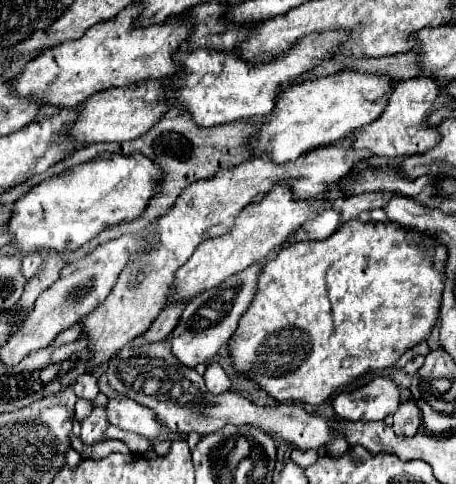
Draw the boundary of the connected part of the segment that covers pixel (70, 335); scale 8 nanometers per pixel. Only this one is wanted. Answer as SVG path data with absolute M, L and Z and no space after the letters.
M76 324L76 326L72 326L72 328L68 328L68 330L64 330L56 340L54 340L54 344L52 344L52 348L54 346L60 346L60 344L68 344L68 342L74 342L74 340L78 340L78 336L80 336L80 326Z

